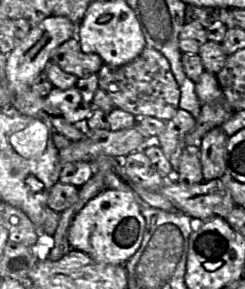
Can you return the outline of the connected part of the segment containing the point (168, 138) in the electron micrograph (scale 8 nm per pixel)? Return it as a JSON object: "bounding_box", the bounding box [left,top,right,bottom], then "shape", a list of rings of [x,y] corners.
{"bounding_box":[155,109,196,174],"shape":[[[178,109],[176,114],[166,122],[165,130],[157,136],[155,142],[162,149],[165,157],[176,174],[182,151],[186,146],[186,136],[195,127],[196,119],[188,111]]]}

